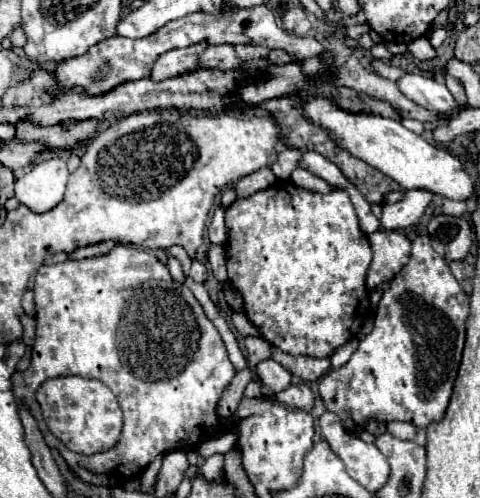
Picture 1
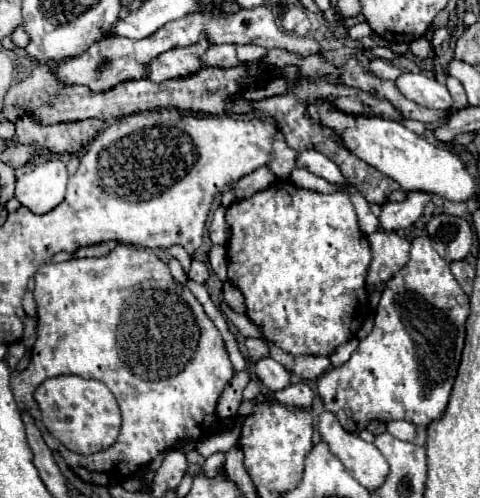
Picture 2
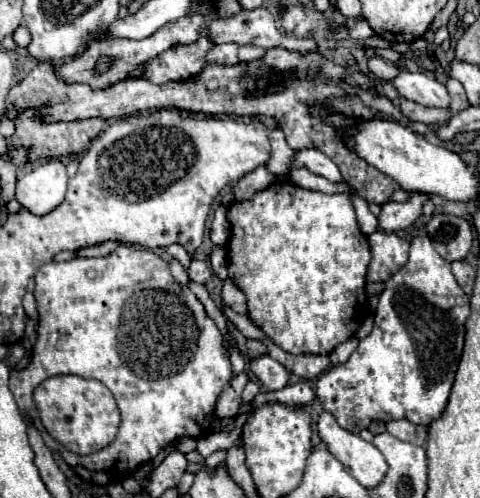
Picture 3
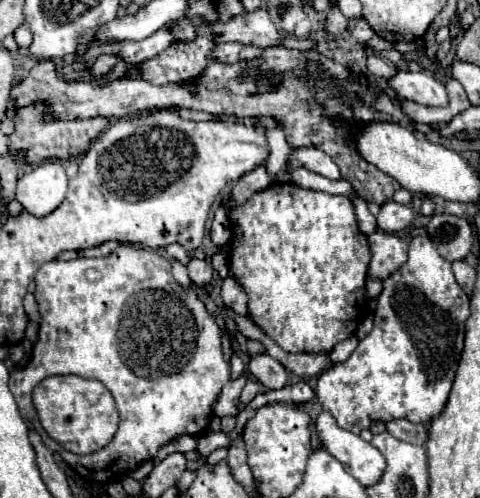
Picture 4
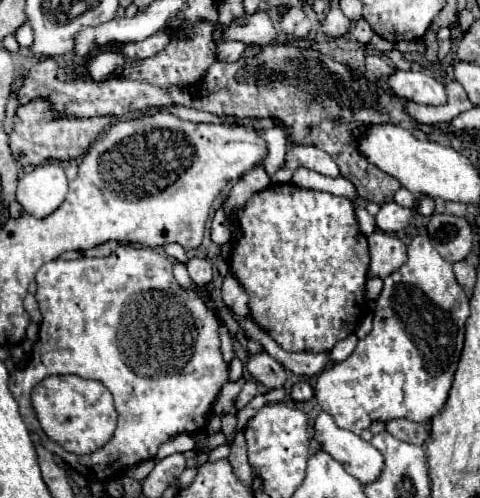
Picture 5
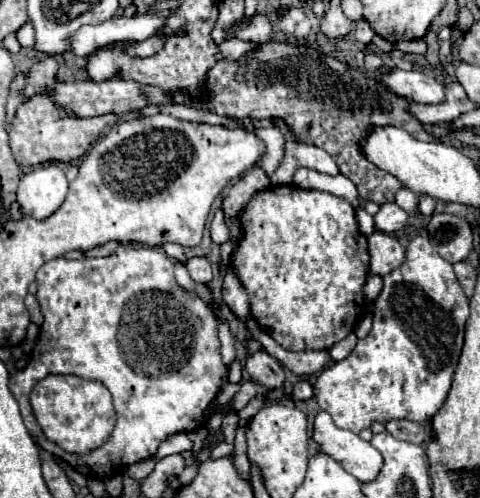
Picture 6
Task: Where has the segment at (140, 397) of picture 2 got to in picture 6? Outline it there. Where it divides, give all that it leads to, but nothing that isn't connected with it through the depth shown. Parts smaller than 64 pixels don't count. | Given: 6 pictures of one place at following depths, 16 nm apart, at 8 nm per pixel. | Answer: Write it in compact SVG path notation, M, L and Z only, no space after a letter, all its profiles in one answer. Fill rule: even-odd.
M120 244L118 250L106 258L54 258L46 262L36 274L36 298L44 322L40 326L40 336L32 350L30 362L10 378L10 392L20 406L20 414L28 432L38 438L38 444L60 456L88 480L106 480L110 476L122 474L128 466L148 460L148 456L156 456L158 446L172 434L194 432L206 426L208 410L228 376L228 368L220 356L218 322L214 312L196 292L178 286L172 272L174 262L160 250L150 246ZM50 374L74 374L84 380L98 380L110 390L118 420L110 440L104 446L90 454L78 456L68 454L58 444L46 440L44 432L36 424L28 398L32 388Z

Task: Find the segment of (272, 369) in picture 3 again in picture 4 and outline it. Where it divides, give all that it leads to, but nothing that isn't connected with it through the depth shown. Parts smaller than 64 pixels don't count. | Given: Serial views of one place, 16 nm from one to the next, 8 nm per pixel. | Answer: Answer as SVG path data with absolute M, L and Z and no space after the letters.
M260 354L250 358L248 362L248 370L250 374L256 376L258 382L262 382L268 390L280 390L286 386L288 382L288 372L284 370L284 366L280 362L276 362L274 358L270 358L268 354Z

